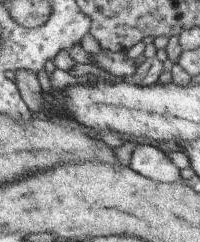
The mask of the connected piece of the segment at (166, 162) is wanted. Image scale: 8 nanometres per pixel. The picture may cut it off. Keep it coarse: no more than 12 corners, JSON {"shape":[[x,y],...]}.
{"shape":[[158,145],[136,146],[129,166],[160,183],[182,170]]}

